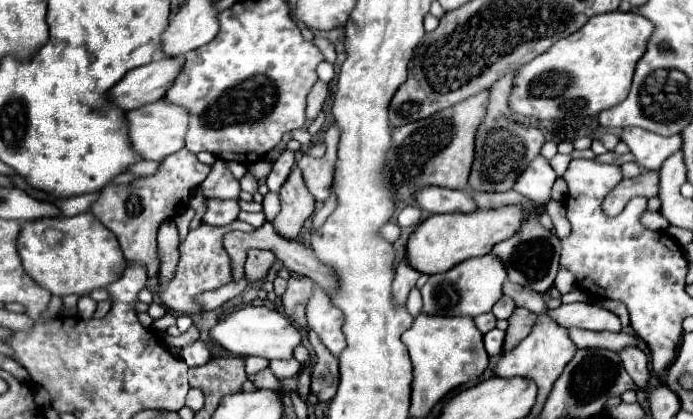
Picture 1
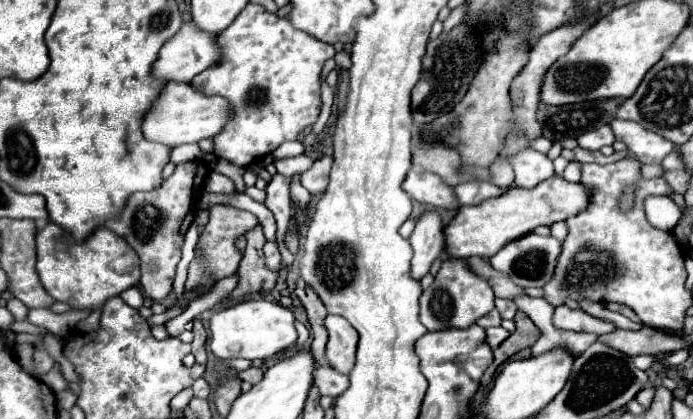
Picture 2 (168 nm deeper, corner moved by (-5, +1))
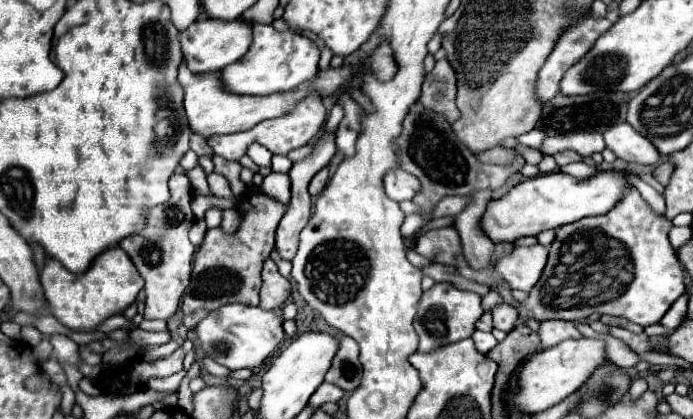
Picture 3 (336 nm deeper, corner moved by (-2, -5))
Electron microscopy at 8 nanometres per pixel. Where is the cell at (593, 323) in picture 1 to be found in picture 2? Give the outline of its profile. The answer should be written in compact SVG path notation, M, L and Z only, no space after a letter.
M560 306L554 310L554 326L558 330L570 330L570 332L592 332L596 336L614 332L614 324L606 320L598 320L584 310L570 310L568 306Z

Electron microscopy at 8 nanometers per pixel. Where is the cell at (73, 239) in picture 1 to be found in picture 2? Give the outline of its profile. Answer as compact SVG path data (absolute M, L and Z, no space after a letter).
M49 222L46 228L38 230L36 246L38 246L38 276L46 288L46 292L58 300L70 304L76 310L100 310L104 302L120 292L136 286L140 282L140 260L138 254L126 244L124 238L112 234L106 228L98 228L88 236L86 242L62 240L62 230Z

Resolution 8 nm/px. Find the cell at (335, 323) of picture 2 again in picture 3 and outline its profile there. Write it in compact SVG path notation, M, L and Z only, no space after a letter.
M337 334L339 348L335 352L333 364L329 372L325 374L325 380L351 392L361 382L361 364L359 364L359 346L357 342L347 334Z

